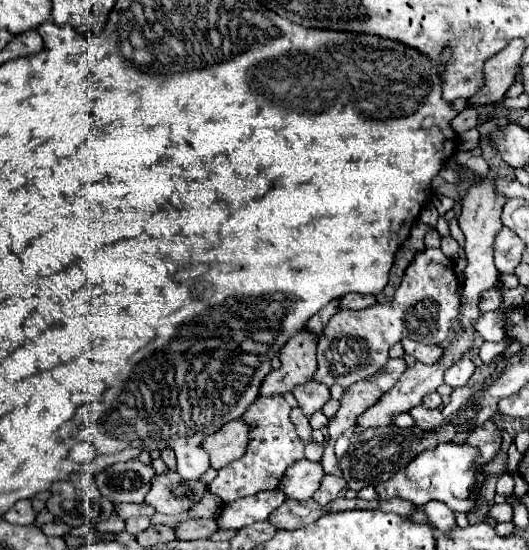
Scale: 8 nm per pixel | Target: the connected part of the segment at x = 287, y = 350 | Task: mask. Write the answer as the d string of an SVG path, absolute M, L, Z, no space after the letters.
M307 331L297 333L285 347L281 357L281 367L271 371L263 385L261 385L261 395L285 395L293 391L301 383L313 381L313 375L317 371L317 361L315 361L315 351L317 351L317 341L311 337Z

